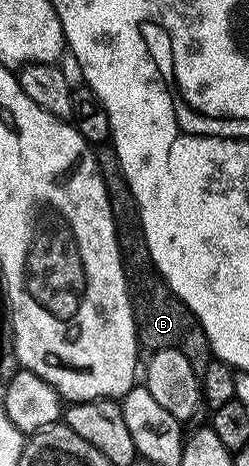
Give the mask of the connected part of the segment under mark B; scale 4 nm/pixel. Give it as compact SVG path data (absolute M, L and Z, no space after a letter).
M107 143L98 146L95 158L101 171L101 179L105 183L105 191L109 195L111 218L115 221L119 254L123 260L127 280L127 294L131 300L131 314L135 320L135 336L139 338L140 346L147 351L156 349L181 351L181 355L189 359L195 372L201 375L213 360L211 344L207 342L205 331L193 315L193 311L189 311L187 304L172 291L149 255L149 247L143 239L139 204L135 201L133 191L125 179L121 159L117 159L117 151Z

